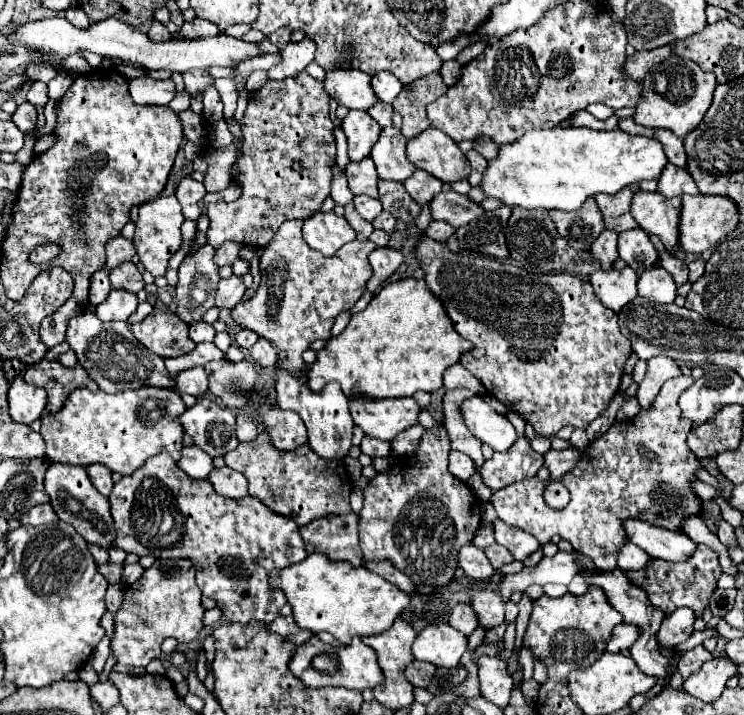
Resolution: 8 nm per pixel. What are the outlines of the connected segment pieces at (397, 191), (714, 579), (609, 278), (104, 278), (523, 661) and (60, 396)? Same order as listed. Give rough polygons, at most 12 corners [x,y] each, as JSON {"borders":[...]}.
{"borders":[[[380,179],[384,211],[412,223],[420,207],[401,182]],[[696,545],[684,563],[650,559],[626,571],[652,607],[702,617],[718,577],[718,555]],[[600,269],[590,277],[596,297],[616,313],[638,295],[638,275]],[[108,269],[90,277],[88,303],[100,305],[110,293]],[[520,649],[520,665],[524,669],[524,679],[532,679],[534,661],[526,653]],[[40,361],[24,379],[44,387],[48,413],[62,409],[66,397],[86,385],[88,373],[58,361]]]}

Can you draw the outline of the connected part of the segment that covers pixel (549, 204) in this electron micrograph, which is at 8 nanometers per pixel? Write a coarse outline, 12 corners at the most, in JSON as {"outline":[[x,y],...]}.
{"outline":[[584,127],[500,145],[480,187],[508,207],[578,211],[658,179],[648,137]]}

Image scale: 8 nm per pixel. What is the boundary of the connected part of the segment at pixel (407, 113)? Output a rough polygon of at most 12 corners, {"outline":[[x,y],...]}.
{"outline":[[440,75],[422,77],[400,91],[404,137],[430,127],[426,107],[448,89]]}

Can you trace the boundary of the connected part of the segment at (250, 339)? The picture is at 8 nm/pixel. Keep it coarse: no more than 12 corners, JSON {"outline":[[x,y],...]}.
{"outline":[[248,329],[234,335],[234,343],[240,349],[250,349],[258,335]]}

